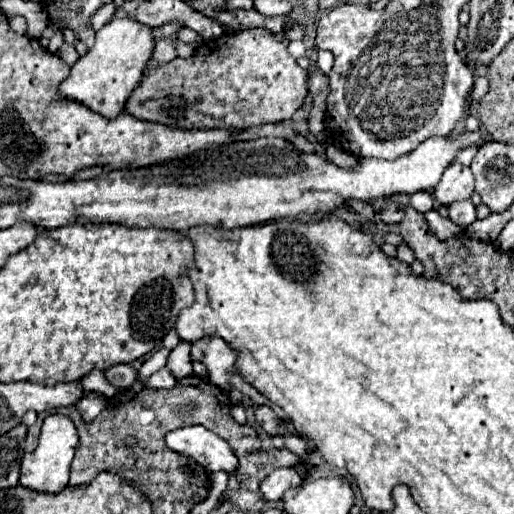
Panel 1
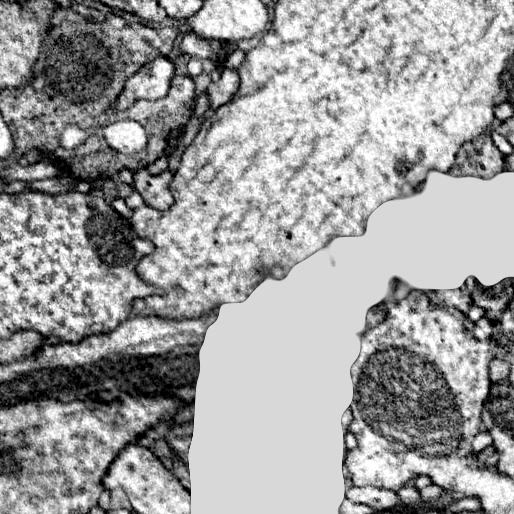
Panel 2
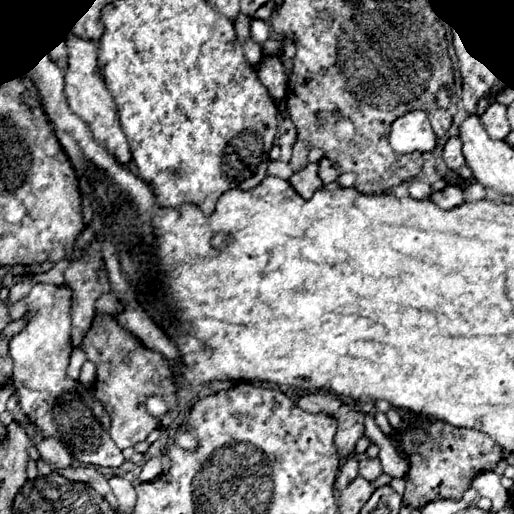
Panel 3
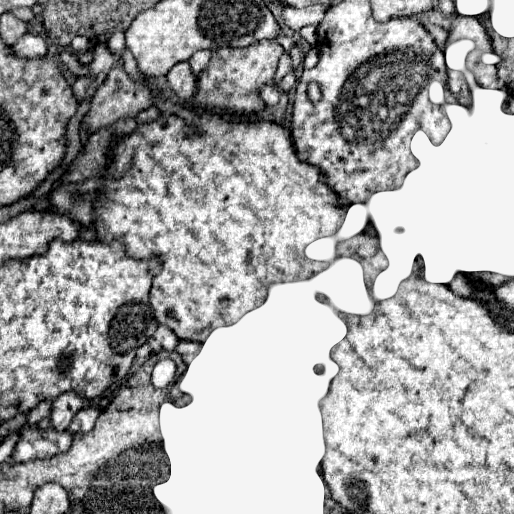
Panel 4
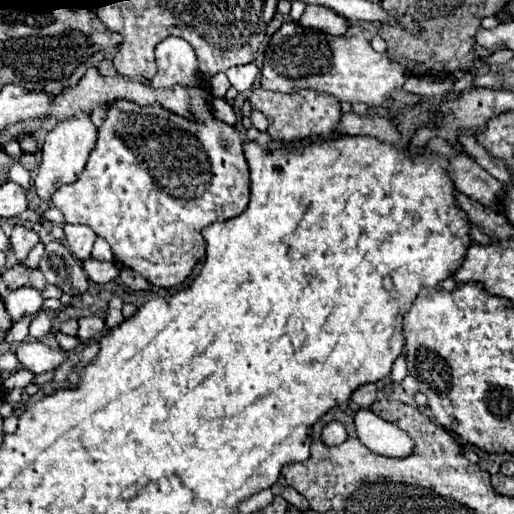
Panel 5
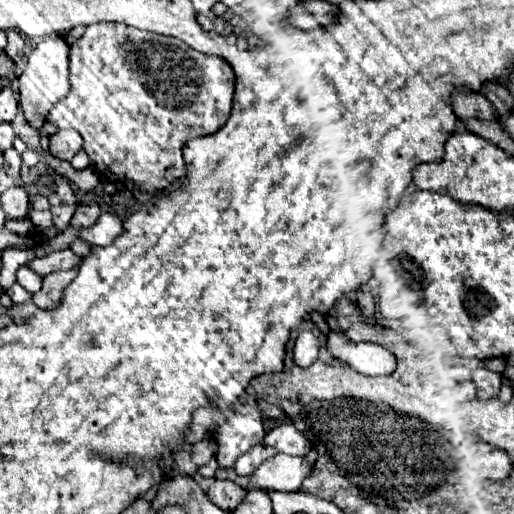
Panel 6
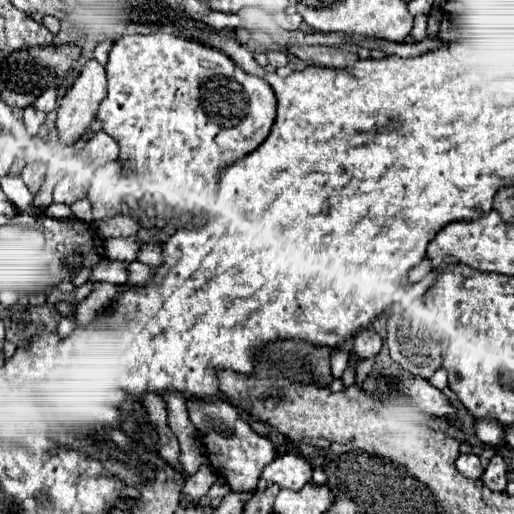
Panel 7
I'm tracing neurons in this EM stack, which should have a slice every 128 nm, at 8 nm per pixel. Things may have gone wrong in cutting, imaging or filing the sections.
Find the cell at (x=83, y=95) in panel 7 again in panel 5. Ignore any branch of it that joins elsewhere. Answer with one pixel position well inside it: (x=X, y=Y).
(x=66, y=150)

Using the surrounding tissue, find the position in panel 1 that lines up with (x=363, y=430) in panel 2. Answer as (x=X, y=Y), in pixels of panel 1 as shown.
(x=340, y=69)

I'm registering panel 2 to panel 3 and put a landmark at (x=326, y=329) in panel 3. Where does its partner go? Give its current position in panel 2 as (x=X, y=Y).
(x=294, y=238)

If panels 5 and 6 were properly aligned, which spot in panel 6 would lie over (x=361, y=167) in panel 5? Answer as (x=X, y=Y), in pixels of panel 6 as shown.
(x=336, y=62)

